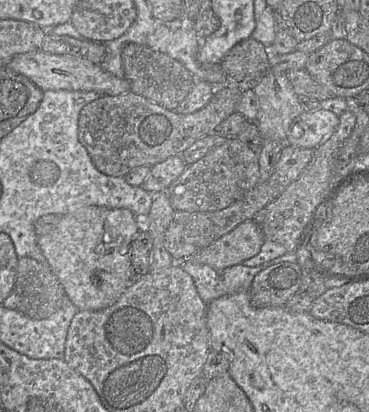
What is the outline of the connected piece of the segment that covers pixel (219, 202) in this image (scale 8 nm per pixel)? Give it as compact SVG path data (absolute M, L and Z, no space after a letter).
M231 138L188 165L166 193L174 210L218 211L243 198L260 181L259 174L257 154L237 138Z

